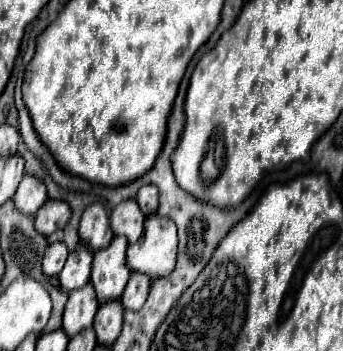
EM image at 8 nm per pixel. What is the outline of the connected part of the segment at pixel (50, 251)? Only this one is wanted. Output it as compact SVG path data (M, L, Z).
M59 241L51 243L45 251L45 257L43 257L43 273L47 277L59 275L59 271L63 269L63 265L67 261L67 255L69 255L69 251L67 251L65 243L59 243Z

